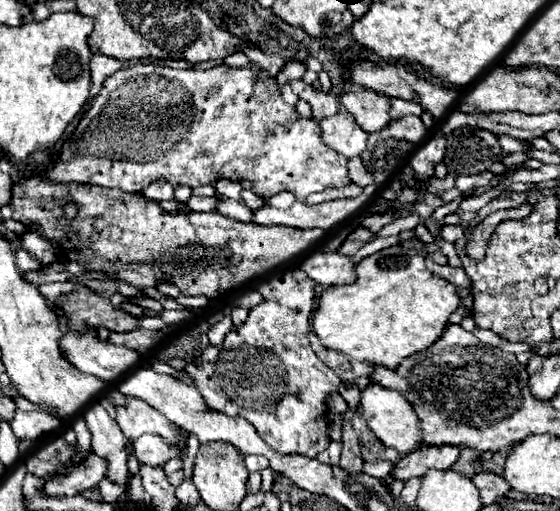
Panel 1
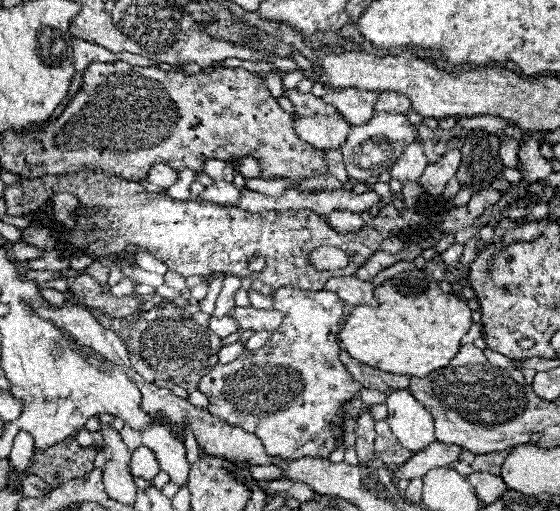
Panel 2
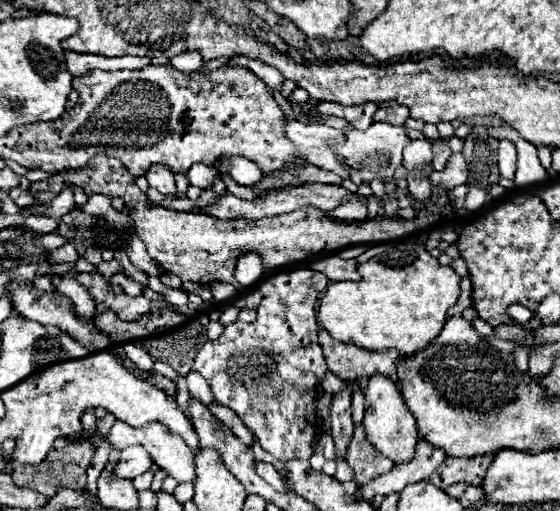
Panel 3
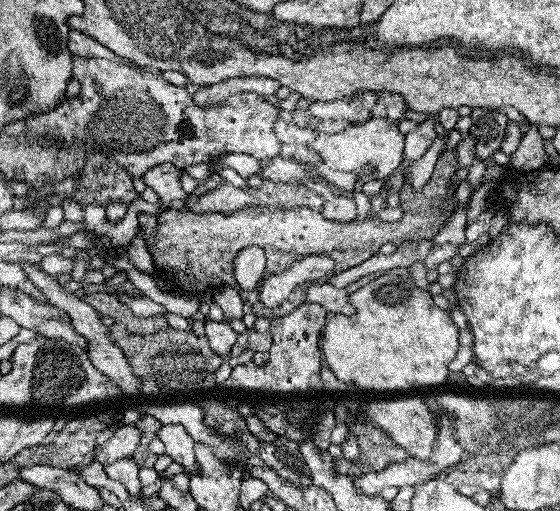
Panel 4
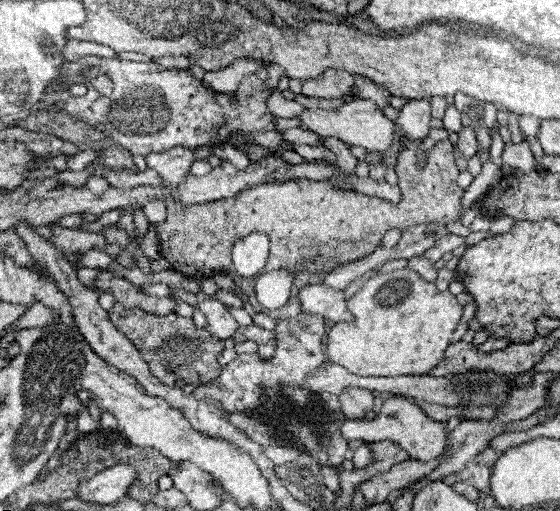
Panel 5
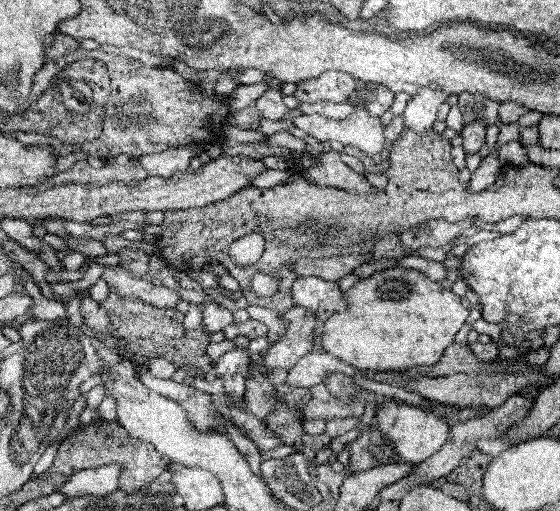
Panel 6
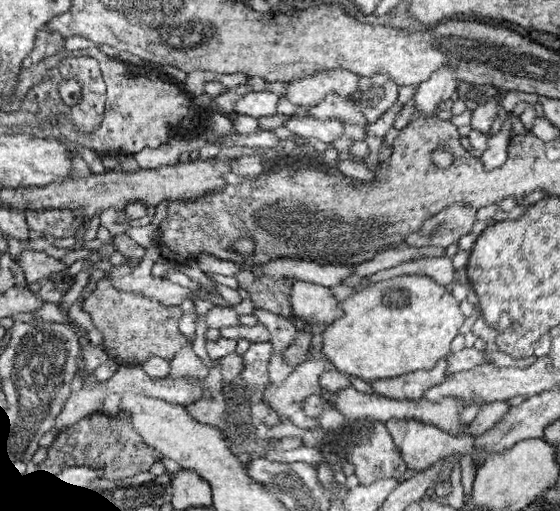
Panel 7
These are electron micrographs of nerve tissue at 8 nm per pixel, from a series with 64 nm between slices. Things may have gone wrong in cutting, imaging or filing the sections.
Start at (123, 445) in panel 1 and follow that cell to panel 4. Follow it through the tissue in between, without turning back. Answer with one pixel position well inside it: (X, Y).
(125, 471)

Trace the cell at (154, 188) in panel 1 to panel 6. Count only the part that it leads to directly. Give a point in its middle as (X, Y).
(176, 159)

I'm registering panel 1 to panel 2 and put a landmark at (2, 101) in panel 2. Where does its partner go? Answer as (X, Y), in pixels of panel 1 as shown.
(14, 113)

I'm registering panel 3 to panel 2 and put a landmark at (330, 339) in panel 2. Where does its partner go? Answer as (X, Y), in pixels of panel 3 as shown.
(311, 314)

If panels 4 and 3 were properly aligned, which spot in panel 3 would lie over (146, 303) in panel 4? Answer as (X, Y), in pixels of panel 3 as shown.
(139, 287)

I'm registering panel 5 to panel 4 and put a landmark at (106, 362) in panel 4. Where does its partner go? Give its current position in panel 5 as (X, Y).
(105, 348)

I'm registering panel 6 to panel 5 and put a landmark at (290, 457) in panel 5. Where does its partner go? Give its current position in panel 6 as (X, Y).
(278, 456)

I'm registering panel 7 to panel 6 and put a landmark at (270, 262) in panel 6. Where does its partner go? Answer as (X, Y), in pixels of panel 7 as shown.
(269, 265)

